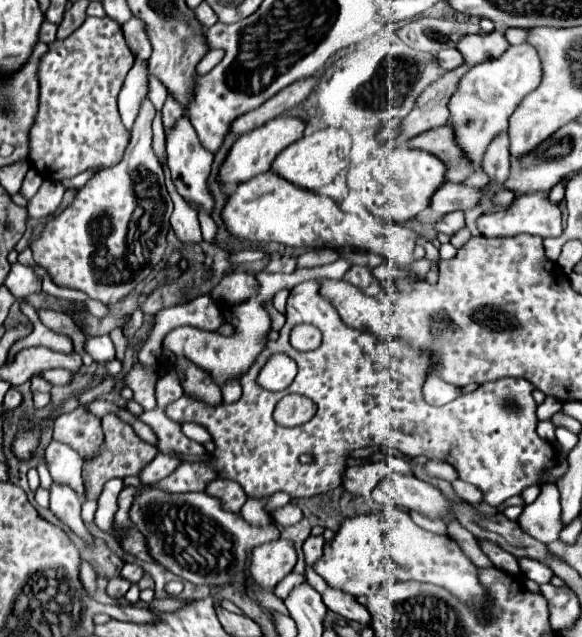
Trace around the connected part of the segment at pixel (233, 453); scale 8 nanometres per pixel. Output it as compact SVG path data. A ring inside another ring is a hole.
M316 280L302 282L290 290L288 304L286 304L286 324L280 330L280 338L276 340L276 344L268 344L264 348L264 354L260 354L260 358L256 358L256 362L252 364L252 370L244 374L242 378L244 392L240 400L232 404L220 402L212 406L200 398L184 394L180 396L180 400L172 402L166 408L168 416L174 418L176 422L196 422L204 426L210 432L212 442L216 444L216 450L212 452L210 460L198 460L198 462L182 460L180 468L176 468L168 478L152 484L152 488L158 488L170 494L182 494L182 492L206 490L208 482L214 482L214 480L232 480L244 488L248 498L266 498L280 490L288 492L292 498L306 498L306 496L330 492L340 486L340 478L344 478L344 466L346 466L346 460L350 458L350 452L368 448L368 446L386 446L408 458L424 456L428 460L440 460L440 462L454 466L460 480L470 482L482 490L484 502L488 502L490 506L500 506L510 496L522 494L524 488L540 484L542 474L550 470L552 466L556 466L558 454L554 446L536 434L538 418L536 418L536 402L532 398L534 386L528 384L524 378L502 378L496 382L486 382L478 386L474 392L458 396L450 404L430 406L426 404L422 396L426 370L428 370L428 352L416 348L404 338L382 340L382 338L376 338L376 334L370 334L366 330L356 330L356 328L346 326L340 320L334 306L326 298L320 296L318 282ZM296 322L306 322L306 324L320 328L324 336L324 344L320 344L312 352L300 352L292 348L288 338ZM276 352L284 352L290 358L294 358L298 364L298 374L286 390L268 392L256 384L256 376L258 376L258 370L268 360L268 356ZM286 394L302 394L310 398L318 406L318 412L314 414L314 418L294 428L278 426L272 418L272 412L274 412L276 402L284 398ZM506 398L514 400L518 404L518 410L506 410L502 406ZM304 452L314 456L314 464L304 466L298 462L298 456Z

